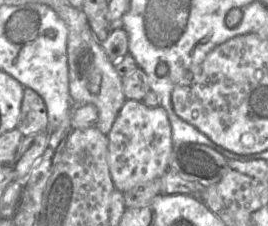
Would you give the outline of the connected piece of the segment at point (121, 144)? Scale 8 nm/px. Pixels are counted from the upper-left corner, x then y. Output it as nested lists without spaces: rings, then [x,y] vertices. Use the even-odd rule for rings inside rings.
[[[126,99],[108,134],[108,164],[115,188],[125,193],[136,185],[160,179],[169,170],[172,149],[166,110],[160,105],[150,108],[142,101]]]

